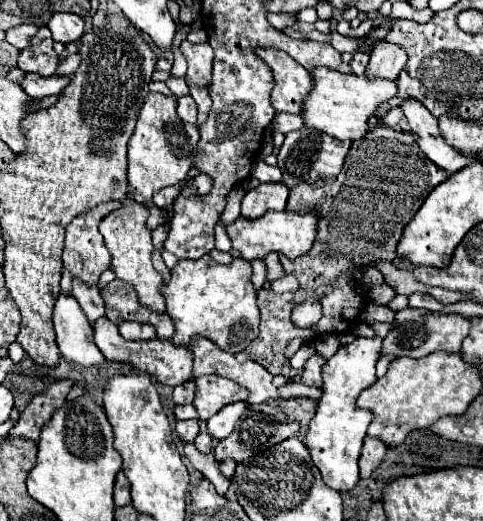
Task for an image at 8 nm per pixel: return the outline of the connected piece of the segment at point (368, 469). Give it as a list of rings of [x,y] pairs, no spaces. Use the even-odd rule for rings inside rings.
[[[366,436],[364,446],[362,446],[362,454],[360,454],[360,476],[370,478],[374,468],[382,462],[384,454],[386,454],[384,442],[380,442],[380,438]]]

